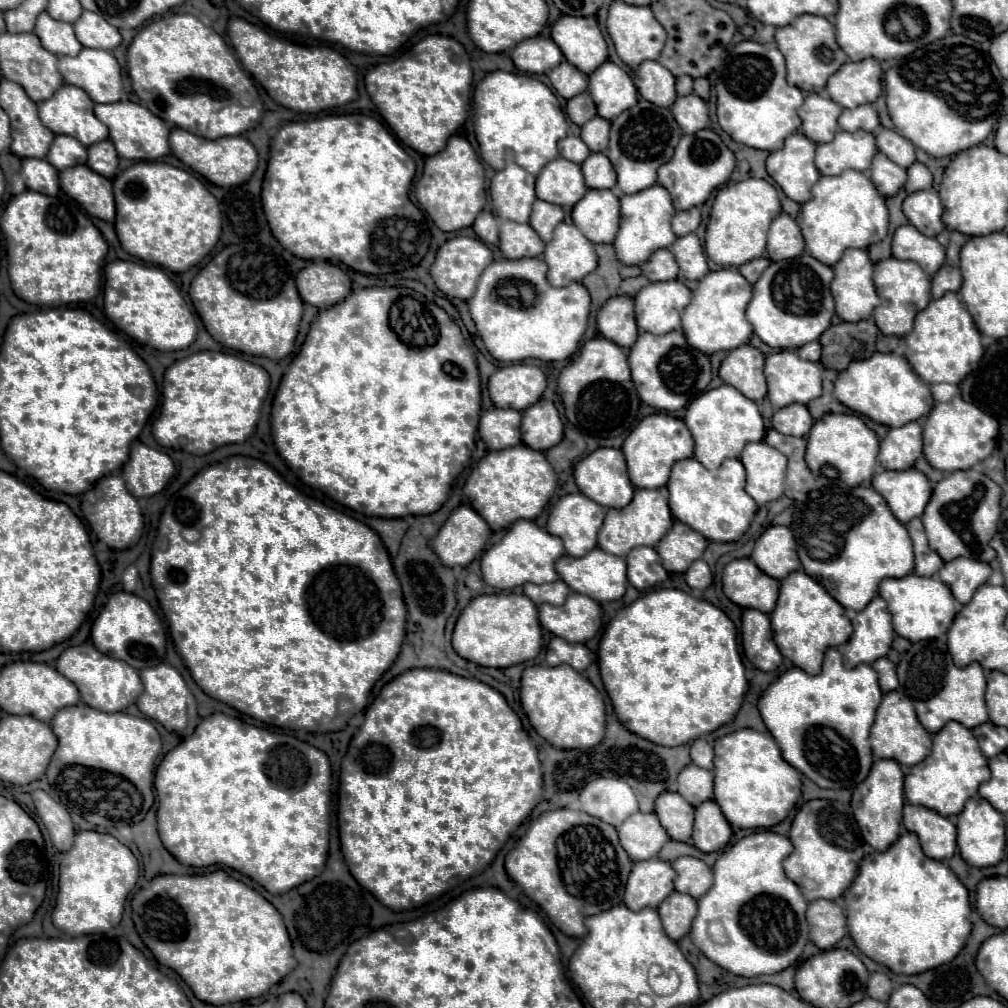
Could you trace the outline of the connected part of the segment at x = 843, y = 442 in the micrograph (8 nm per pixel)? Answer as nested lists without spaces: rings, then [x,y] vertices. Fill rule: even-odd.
[[[826,414],[814,422],[808,434],[806,464],[814,476],[834,478],[846,488],[860,486],[874,476],[878,456],[878,436],[866,426],[866,422],[856,414]]]

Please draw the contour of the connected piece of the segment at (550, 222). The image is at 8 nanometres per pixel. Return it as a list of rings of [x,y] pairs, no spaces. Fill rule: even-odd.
[[[536,200],[532,206],[530,226],[540,234],[544,242],[552,240],[554,228],[564,220],[564,210],[558,204],[550,204],[544,200]]]

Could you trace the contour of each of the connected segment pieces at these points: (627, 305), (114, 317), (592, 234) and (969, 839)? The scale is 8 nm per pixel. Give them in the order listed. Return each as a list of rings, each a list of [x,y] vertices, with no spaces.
[[[612,296],[598,312],[596,322],[600,334],[622,348],[630,348],[638,338],[638,326],[634,324],[634,300],[630,296]]]
[[[114,260],[104,268],[104,312],[116,328],[140,344],[162,352],[188,348],[196,338],[196,318],[176,284],[156,266]]]
[[[588,190],[574,206],[572,220],[594,244],[612,244],[620,224],[620,204],[612,190]]]
[[[972,796],[966,802],[966,808],[958,814],[958,848],[962,858],[970,864],[970,866],[994,866],[1002,860],[1004,850],[1006,850],[1006,828],[1004,828],[1004,820],[1002,814],[992,808],[992,804],[988,800],[984,800],[982,796]]]

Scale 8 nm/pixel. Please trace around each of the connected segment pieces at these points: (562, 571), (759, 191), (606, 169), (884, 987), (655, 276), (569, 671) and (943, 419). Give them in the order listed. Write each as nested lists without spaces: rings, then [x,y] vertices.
[[[600,548],[590,550],[586,556],[582,558],[574,558],[574,556],[560,556],[558,564],[556,564],[556,572],[560,574],[560,578],[574,590],[580,594],[590,596],[596,602],[610,602],[610,600],[620,600],[626,592],[626,560],[614,554],[608,554]]]
[[[748,178],[724,186],[712,206],[710,222],[706,228],[706,254],[720,266],[742,266],[766,252],[766,232],[774,216],[782,212],[776,188],[760,178]]]
[[[592,152],[584,162],[582,162],[582,172],[586,178],[588,188],[614,188],[616,186],[616,176],[614,176],[614,166],[610,164],[606,154]]]
[[[874,972],[868,980],[868,996],[874,998],[874,1000],[882,1000],[882,1002],[888,1002],[890,998],[890,992],[892,992],[892,982],[886,974],[882,972]]]
[[[660,248],[658,252],[654,252],[654,256],[650,256],[650,260],[646,260],[646,264],[640,266],[640,270],[650,282],[674,280],[678,276],[678,264],[672,252],[666,248]]]
[[[568,664],[528,666],[520,686],[522,708],[534,730],[556,748],[590,748],[604,738],[606,712],[600,692]]]
[[[962,396],[950,402],[936,402],[924,422],[924,454],[926,460],[944,472],[956,472],[972,468],[974,464],[986,460],[998,446],[998,420],[982,412],[976,404],[966,404]]]

